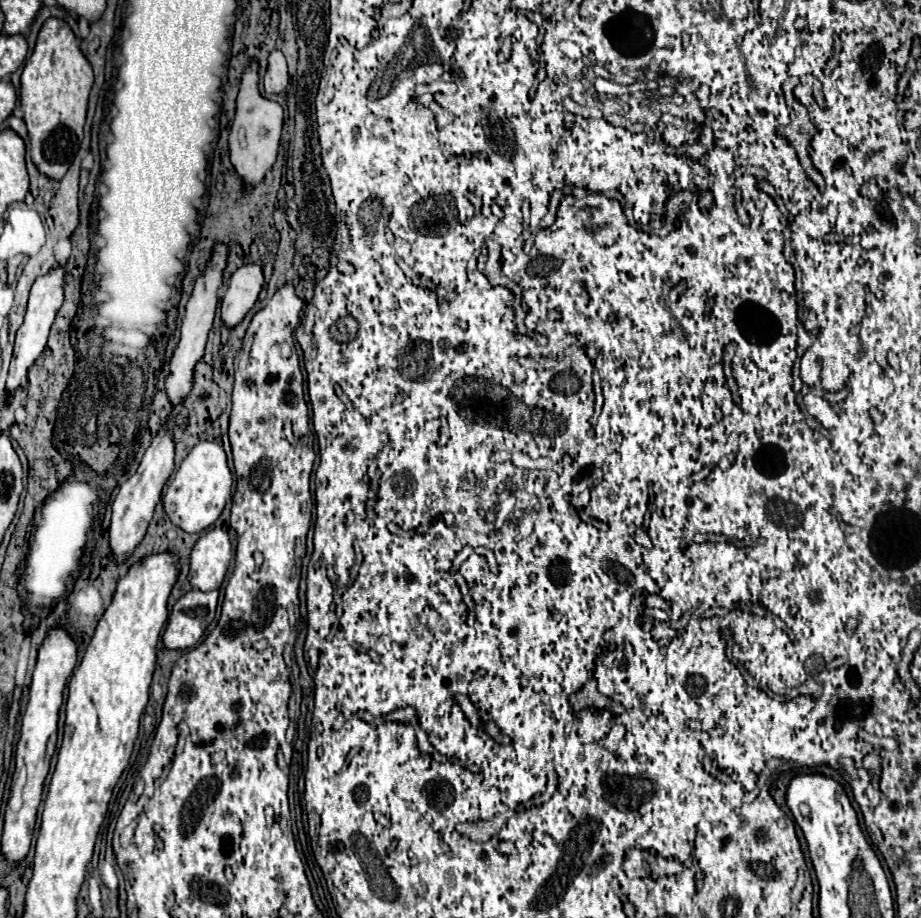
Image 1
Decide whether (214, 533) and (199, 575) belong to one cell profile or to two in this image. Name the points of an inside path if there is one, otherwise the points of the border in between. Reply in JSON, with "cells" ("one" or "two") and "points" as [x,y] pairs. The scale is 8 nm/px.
{"cells":"one","points":[[211,555]]}

